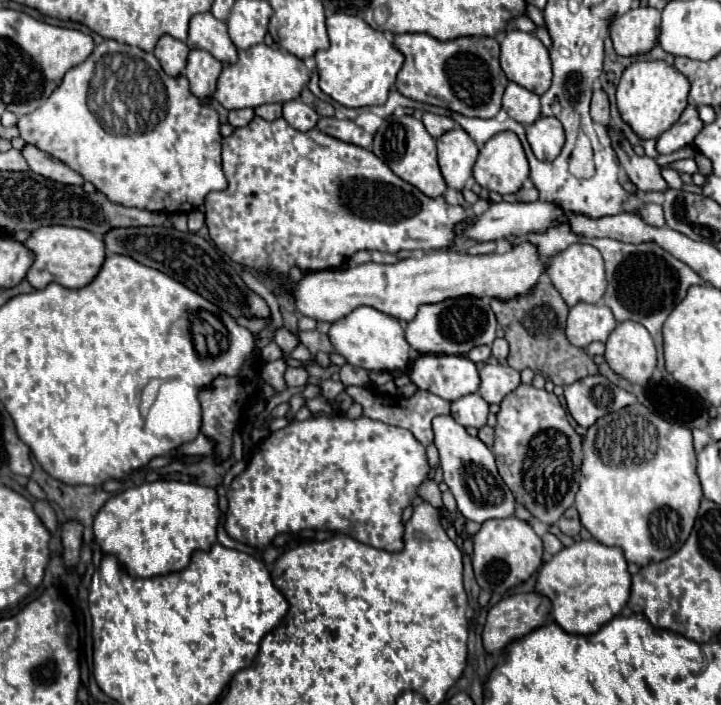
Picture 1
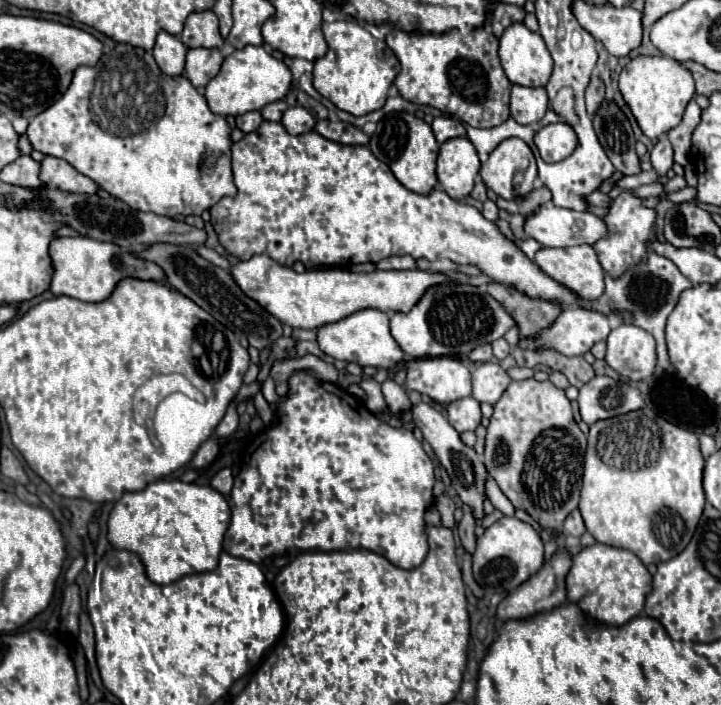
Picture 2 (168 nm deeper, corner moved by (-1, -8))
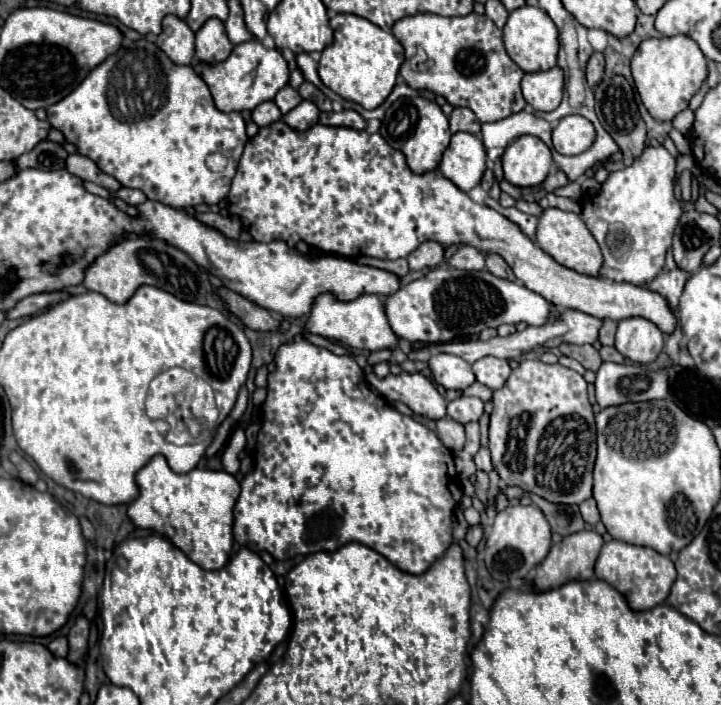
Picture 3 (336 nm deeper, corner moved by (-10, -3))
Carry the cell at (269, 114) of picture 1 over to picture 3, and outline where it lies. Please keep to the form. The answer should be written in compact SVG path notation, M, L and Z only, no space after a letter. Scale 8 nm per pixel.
M284 86L284 88L276 94L274 102L278 104L280 112L286 114L286 112L290 112L294 106L298 106L298 104L302 102L302 98L300 98L300 94L298 94L292 86Z

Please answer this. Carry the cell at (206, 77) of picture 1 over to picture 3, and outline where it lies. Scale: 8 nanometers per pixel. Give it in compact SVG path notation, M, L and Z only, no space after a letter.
M210 18L198 32L196 32L196 58L200 62L216 64L226 60L232 52L232 42L226 36L224 24L218 18Z

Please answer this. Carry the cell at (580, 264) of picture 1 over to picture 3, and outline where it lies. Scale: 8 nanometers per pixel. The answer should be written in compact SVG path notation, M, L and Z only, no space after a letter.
M546 208L538 218L536 242L546 254L550 254L562 266L586 276L598 276L598 268L602 266L602 252L594 236L590 236L586 224L582 224L582 220L578 218L578 214L564 212L558 208Z

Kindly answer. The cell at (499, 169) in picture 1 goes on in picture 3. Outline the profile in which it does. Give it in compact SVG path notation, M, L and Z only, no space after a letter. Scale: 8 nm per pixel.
M520 136L504 150L504 178L520 188L538 186L546 180L552 166L550 148L536 136Z

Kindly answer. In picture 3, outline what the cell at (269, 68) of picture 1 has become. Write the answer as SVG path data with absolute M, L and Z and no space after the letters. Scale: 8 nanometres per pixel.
M248 40L236 44L232 54L224 62L200 64L200 76L208 84L214 104L220 112L242 112L254 110L258 104L272 100L280 88L290 80L290 70L284 56L276 48L264 48L260 40Z

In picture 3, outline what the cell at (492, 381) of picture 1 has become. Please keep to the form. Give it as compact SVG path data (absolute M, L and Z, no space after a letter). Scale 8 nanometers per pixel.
M484 356L482 360L476 360L472 364L472 370L476 374L476 380L488 386L490 390L502 388L502 384L506 382L506 376L510 376L508 360L500 360L494 356Z

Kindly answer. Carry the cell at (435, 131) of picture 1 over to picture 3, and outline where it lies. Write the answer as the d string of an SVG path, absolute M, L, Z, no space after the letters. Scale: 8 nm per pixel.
M454 108L450 114L450 132L470 132L478 134L480 132L480 122L476 120L474 112L470 108Z

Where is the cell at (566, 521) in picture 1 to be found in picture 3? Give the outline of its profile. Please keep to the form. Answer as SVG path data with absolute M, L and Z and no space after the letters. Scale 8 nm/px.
M594 498L584 500L584 502L580 504L580 512L582 512L582 518L584 518L588 524L592 524L592 526L600 520L600 512L598 512L598 508L596 508Z

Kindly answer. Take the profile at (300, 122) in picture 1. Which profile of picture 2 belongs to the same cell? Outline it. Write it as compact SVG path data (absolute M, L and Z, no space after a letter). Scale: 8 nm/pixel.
M291 107L283 113L283 119L281 119L283 127L287 129L289 135L301 135L301 133L309 133L313 131L315 127L315 119L313 115L303 109L303 107Z

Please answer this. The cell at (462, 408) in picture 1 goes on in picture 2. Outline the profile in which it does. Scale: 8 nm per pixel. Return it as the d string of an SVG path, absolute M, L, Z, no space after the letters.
M473 397L453 401L447 405L447 419L459 431L475 431L481 425L481 407Z

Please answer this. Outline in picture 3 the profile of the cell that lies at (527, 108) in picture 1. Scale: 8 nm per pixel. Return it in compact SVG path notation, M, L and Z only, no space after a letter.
M554 66L544 72L528 72L522 78L522 94L534 110L556 110L564 94L564 72Z

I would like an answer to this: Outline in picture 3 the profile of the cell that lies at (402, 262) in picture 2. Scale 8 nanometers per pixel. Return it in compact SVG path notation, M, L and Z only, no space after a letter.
M428 240L424 244L420 244L410 256L408 256L408 264L410 270L424 270L424 268L434 268L438 264L444 262L444 246Z

